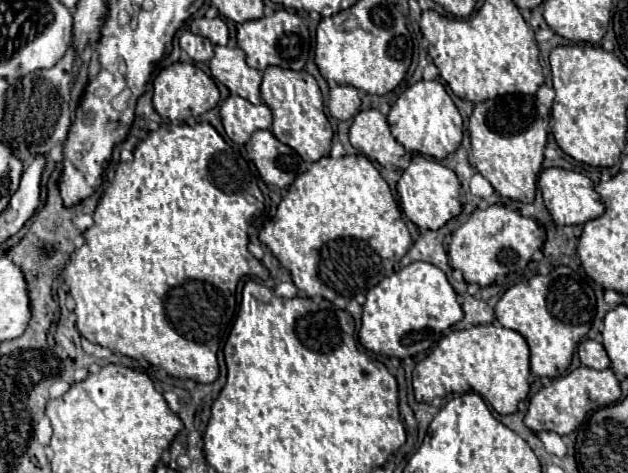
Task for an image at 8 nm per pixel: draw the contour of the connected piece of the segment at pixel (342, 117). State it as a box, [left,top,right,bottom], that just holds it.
[329,85,361,121]

